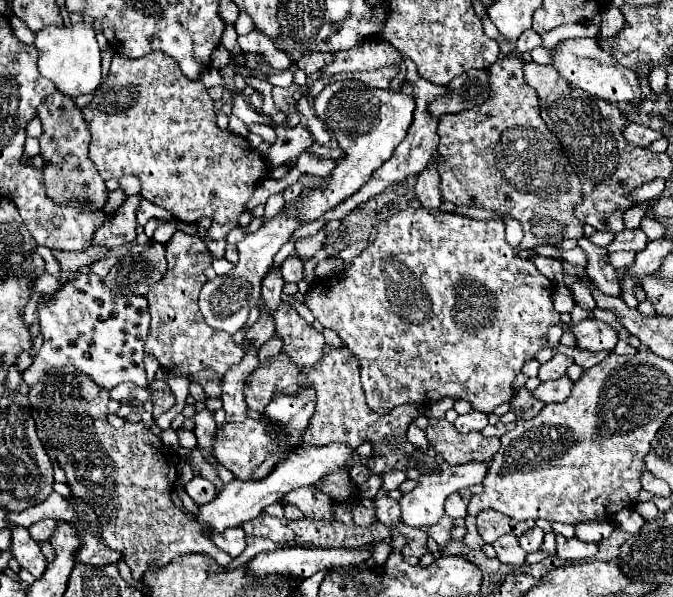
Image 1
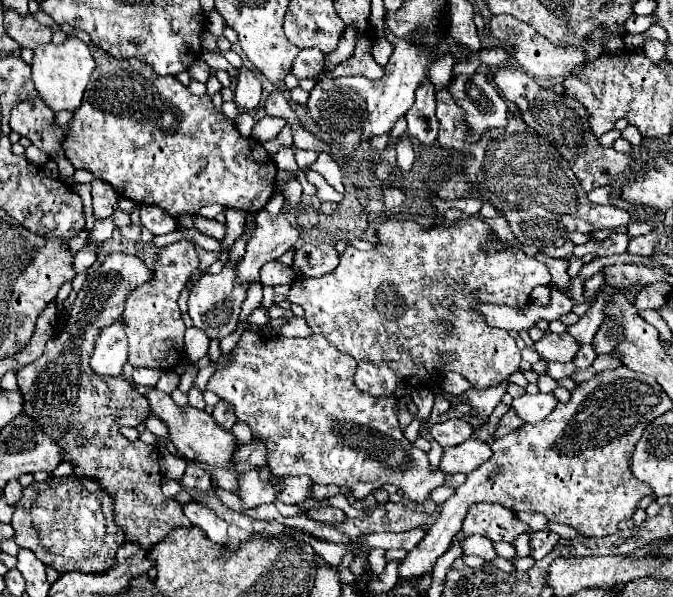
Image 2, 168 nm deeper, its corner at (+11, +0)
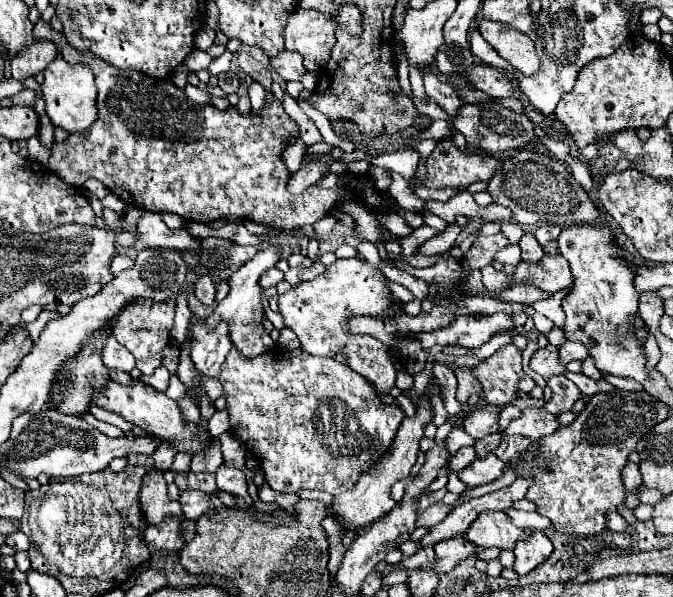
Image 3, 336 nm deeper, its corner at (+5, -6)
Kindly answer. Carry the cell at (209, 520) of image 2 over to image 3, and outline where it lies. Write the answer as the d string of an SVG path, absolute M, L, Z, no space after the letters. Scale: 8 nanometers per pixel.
M182 491L178 503L182 505L182 513L186 519L198 519L202 513L214 513L210 495L202 491Z

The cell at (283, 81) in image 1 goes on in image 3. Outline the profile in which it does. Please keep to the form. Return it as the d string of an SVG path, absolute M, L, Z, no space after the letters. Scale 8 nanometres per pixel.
M194 49L194 51L184 59L184 63L188 65L188 69L190 69L190 71L208 69L208 65L210 65L212 61L214 61L214 59L212 59L210 55L206 55L204 51L198 51L198 49Z

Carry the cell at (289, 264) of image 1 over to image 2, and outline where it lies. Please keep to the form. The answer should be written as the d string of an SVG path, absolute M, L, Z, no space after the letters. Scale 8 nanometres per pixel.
M270 261L260 269L260 281L268 287L290 285L292 279L296 279L296 271L288 265L282 265L280 261Z

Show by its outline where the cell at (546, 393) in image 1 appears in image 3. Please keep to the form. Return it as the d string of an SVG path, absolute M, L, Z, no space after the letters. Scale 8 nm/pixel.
M534 407L534 409L524 409L524 415L508 425L508 429L502 431L502 437L512 437L512 435L522 435L528 439L542 439L546 435L552 435L558 429L558 421L554 415Z

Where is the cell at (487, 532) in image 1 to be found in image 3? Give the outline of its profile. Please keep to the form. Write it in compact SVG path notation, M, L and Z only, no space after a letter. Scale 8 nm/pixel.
M504 511L480 513L466 531L466 539L480 549L514 549L516 541L520 541L524 535L526 531L516 527Z

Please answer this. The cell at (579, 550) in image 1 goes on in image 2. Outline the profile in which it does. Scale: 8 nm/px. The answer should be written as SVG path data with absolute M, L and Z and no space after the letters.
M544 529L544 531L534 531L532 535L532 541L530 541L530 555L538 561L542 557L546 557L548 553L552 553L552 549L560 543L560 535Z

